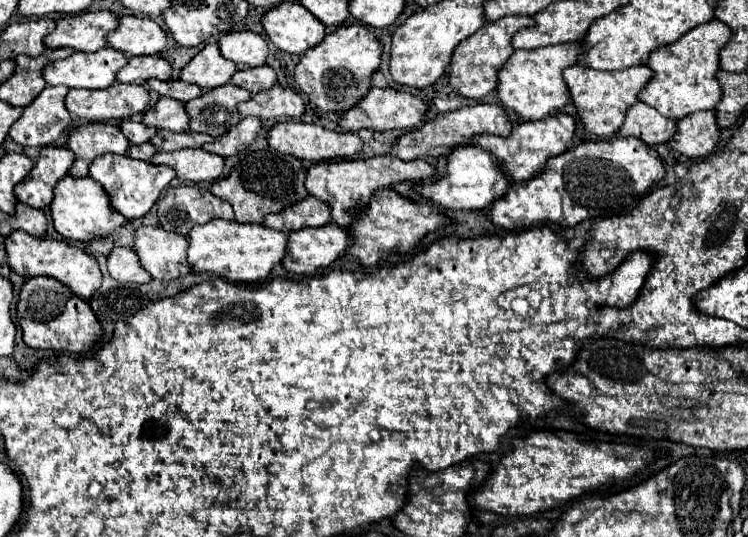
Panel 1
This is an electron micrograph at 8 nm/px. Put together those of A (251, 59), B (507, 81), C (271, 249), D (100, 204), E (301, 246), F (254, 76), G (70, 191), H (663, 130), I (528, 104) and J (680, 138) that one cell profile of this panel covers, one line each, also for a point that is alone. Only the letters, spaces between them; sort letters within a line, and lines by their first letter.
A
B I
C
D G
E
F
H
J

